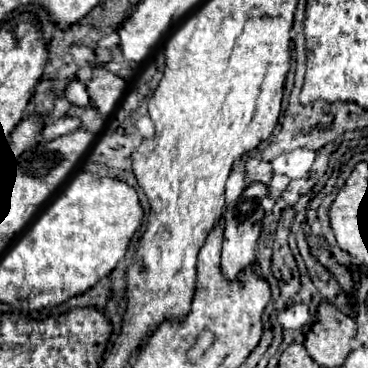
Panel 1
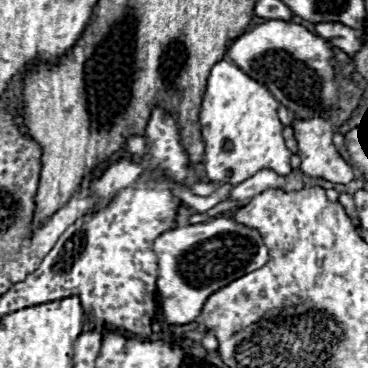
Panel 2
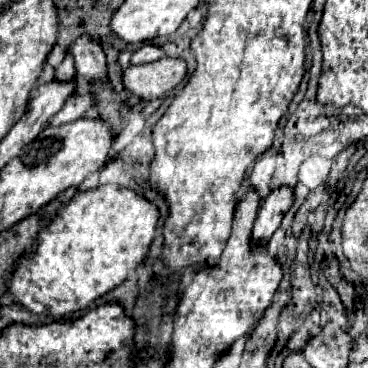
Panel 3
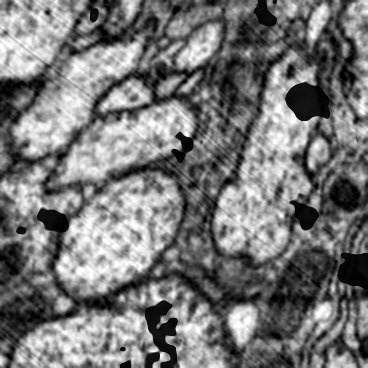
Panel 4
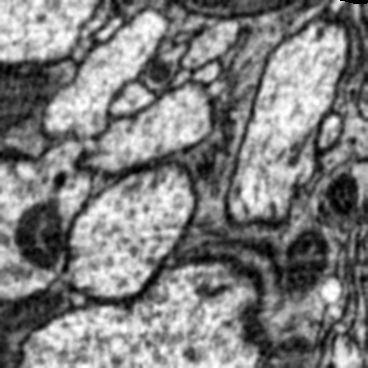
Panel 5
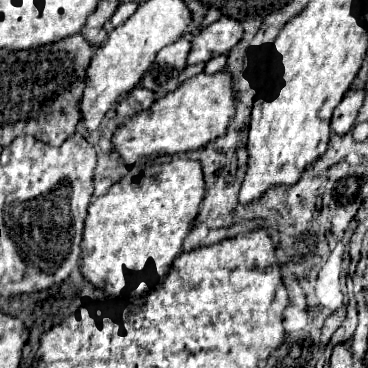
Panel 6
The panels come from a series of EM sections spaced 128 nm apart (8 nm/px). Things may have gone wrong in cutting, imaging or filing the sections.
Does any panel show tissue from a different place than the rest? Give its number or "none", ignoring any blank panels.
2

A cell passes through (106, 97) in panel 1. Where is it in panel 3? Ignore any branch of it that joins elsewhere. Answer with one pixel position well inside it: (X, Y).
(91, 62)

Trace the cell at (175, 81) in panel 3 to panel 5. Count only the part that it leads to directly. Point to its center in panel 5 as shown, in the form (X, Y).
(213, 43)

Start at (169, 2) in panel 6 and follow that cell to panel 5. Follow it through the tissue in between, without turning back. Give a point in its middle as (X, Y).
(81, 109)

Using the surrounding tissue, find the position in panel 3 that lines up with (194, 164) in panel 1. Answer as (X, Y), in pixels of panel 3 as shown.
(202, 174)

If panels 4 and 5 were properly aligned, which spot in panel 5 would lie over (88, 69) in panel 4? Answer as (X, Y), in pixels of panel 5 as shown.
(91, 70)

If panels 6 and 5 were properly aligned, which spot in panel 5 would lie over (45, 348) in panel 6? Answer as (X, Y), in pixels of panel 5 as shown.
(40, 348)

